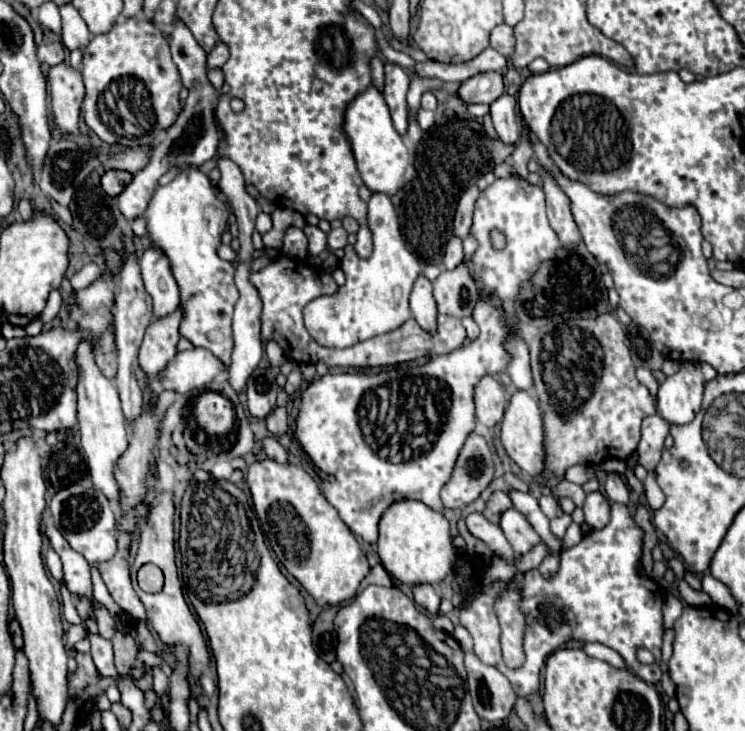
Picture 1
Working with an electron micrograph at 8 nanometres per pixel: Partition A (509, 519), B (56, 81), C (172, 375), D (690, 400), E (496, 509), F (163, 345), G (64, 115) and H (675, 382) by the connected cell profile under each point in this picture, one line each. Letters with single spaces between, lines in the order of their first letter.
A
B G
C
D H
E
F

